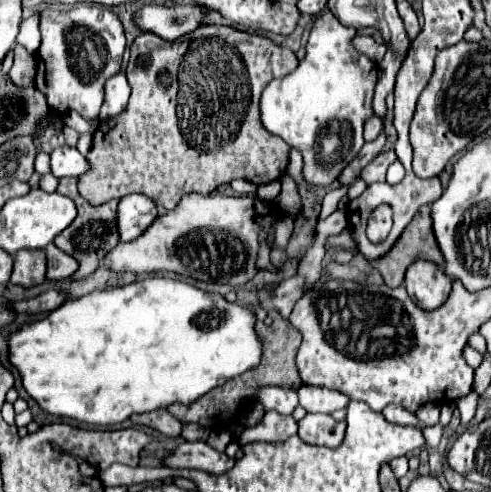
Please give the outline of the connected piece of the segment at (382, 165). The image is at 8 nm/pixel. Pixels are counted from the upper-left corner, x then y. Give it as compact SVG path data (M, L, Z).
M382 151L374 161L370 161L364 169L362 169L362 179L370 185L376 181L384 181L386 179L387 169L390 163L393 163L394 153L392 151Z

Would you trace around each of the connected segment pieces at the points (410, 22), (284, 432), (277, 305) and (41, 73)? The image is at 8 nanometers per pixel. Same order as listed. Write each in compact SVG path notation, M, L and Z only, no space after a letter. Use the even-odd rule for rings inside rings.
M408 1L397 3L397 9L403 20L408 37L411 41L413 41L413 39L415 39L421 31L421 26L416 12L413 10Z
M266 413L262 423L256 427L250 427L242 433L240 445L246 445L250 441L286 441L288 437L298 433L298 423L290 415L278 415L278 413Z
M294 275L294 277L288 277L284 281L280 281L272 297L268 297L268 293L260 289L258 299L260 299L262 309L266 309L266 311L278 309L282 313L282 317L288 319L294 303L302 297L302 291L306 291L306 283L300 275Z
M74 7L70 11L44 9L40 19L42 47L38 51L36 87L48 97L56 113L76 111L94 119L104 101L104 83L120 71L126 37L118 17L104 7Z

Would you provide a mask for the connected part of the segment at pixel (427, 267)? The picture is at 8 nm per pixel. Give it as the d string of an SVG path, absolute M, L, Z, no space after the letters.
M416 261L406 271L406 291L418 307L432 311L438 309L450 295L452 279L430 261Z

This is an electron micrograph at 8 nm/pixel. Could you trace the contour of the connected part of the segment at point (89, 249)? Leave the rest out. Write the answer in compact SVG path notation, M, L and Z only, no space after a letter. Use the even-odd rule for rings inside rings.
M76 177L58 179L56 191L70 197L76 203L78 217L74 219L74 223L70 223L70 227L66 227L66 231L62 231L62 235L58 235L58 239L54 239L54 245L60 247L62 251L66 251L68 255L72 255L80 263L80 269L74 273L74 277L86 277L100 265L100 261L106 257L106 253L118 245L118 229L116 229L116 219L114 219L118 201L114 199L114 201L108 201L98 207L90 205L86 199L80 197L80 193L76 189Z

